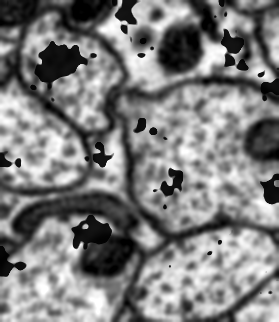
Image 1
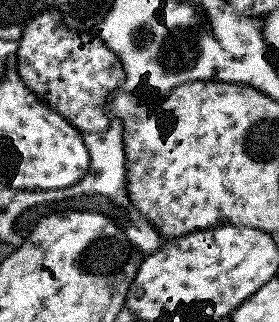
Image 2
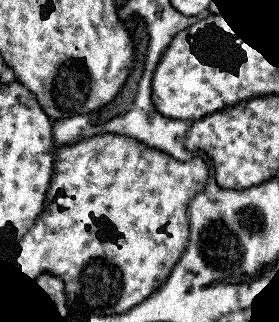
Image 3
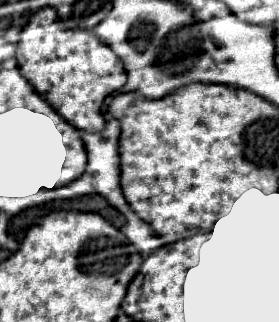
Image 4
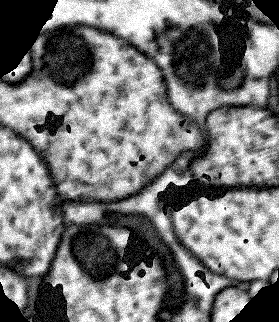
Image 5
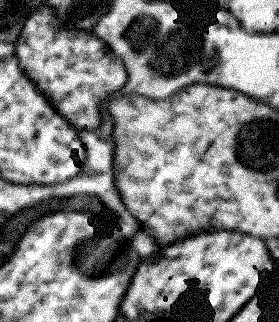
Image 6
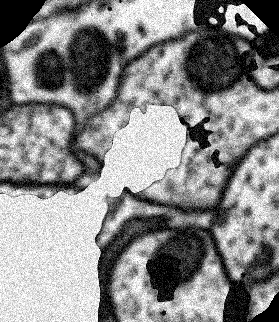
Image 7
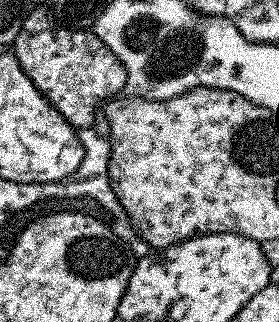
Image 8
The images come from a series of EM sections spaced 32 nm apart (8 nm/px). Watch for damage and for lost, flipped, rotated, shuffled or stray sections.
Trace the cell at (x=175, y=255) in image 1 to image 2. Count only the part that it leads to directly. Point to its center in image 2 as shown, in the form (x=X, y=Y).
(x=197, y=279)

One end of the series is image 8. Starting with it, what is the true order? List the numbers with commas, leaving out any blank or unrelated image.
8, 7, 6, 5, 4, 3, 2, 1

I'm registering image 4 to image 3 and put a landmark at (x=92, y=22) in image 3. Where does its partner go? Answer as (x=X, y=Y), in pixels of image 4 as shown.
(x=37, y=266)

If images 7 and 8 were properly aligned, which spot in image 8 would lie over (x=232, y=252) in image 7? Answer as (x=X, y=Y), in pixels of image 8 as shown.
(x=140, y=291)

